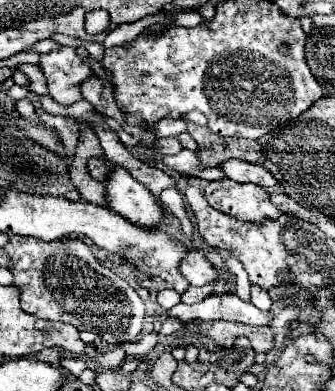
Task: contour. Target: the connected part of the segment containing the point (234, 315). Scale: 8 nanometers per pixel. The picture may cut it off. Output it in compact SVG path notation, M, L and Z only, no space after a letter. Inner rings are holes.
M234 293L210 295L194 305L178 303L170 309L170 317L180 319L180 321L230 319L230 321L240 321L240 323L248 323L248 325L270 325L272 323L270 311L260 311L250 301L242 301Z

